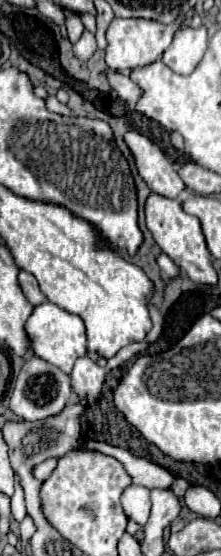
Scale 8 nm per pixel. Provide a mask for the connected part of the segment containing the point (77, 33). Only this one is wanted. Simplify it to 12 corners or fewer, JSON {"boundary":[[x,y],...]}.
{"boundary":[[74,16],[66,18],[68,38],[72,44],[78,42],[84,24],[74,20]]}

